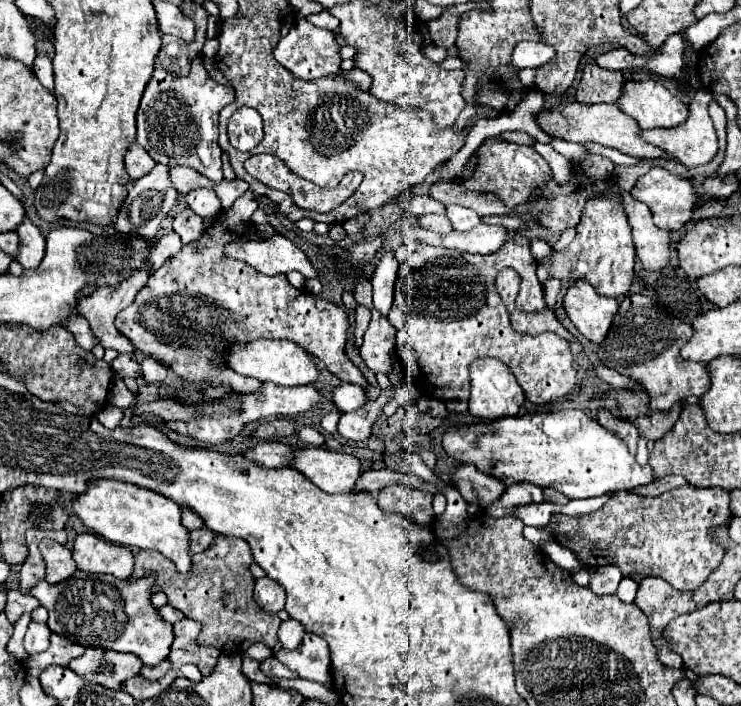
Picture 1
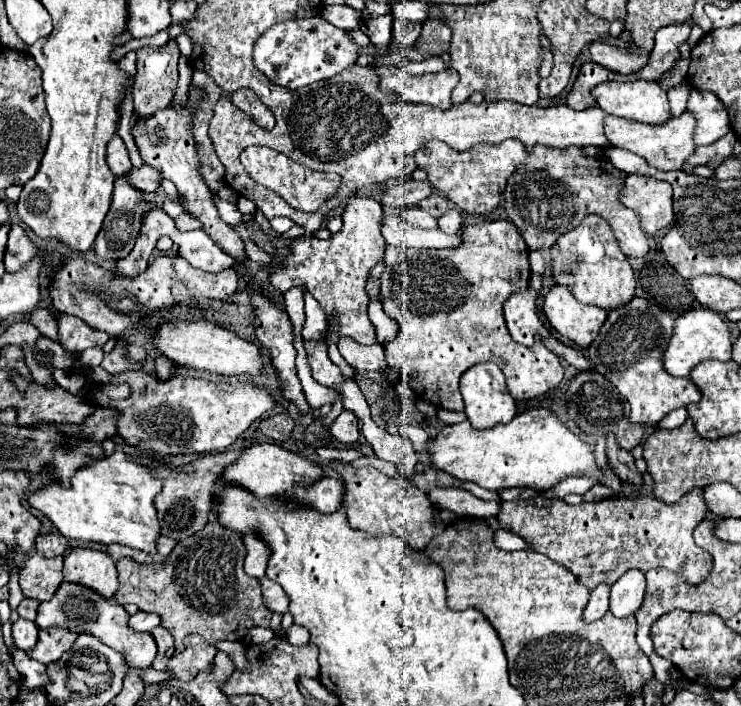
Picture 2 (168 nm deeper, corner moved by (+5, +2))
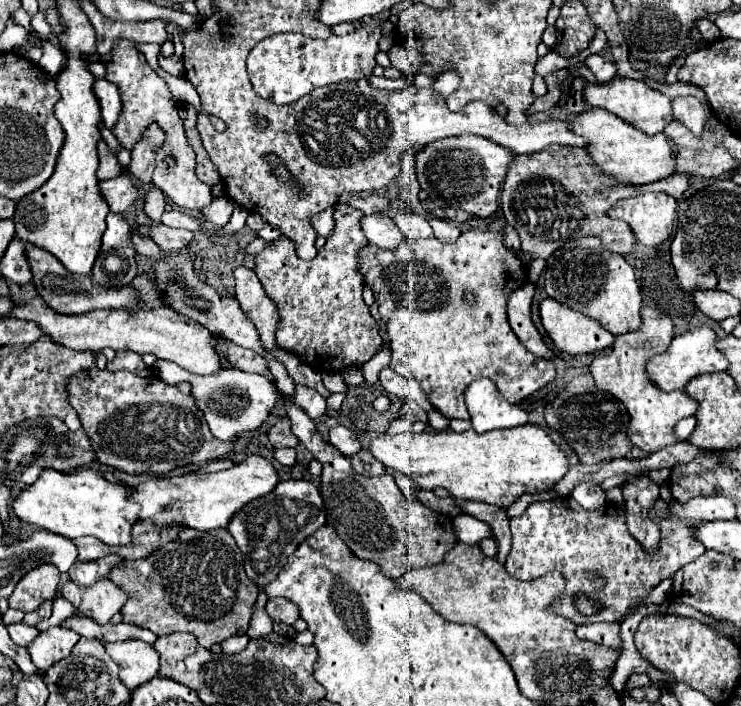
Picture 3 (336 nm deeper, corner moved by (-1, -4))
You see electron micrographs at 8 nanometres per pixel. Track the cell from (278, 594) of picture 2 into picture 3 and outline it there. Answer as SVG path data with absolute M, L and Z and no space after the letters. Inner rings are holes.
M269 598L265 610L275 622L283 622L289 626L299 618L299 608L291 600L285 600L285 598Z

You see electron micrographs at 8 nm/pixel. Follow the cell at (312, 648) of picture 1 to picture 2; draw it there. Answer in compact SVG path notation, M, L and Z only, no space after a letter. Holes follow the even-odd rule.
M293 624L289 630L287 630L287 640L295 646L301 646L301 644L307 644L309 642L309 632L297 624Z

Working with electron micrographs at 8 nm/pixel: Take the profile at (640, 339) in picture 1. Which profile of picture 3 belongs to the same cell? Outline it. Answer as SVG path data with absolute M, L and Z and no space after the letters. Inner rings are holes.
M641 308L641 328L637 332L627 332L621 336L615 336L613 348L607 354L597 354L591 362L591 374L595 378L595 384L607 392L611 392L615 398L619 398L629 416L629 440L641 448L643 452L657 452L669 444L675 444L677 438L673 434L673 426L681 418L689 418L697 412L699 404L685 394L685 390L677 392L663 392L657 388L645 370L645 364L651 356L661 354L669 348L673 340L673 322L667 314L653 310L653 308Z

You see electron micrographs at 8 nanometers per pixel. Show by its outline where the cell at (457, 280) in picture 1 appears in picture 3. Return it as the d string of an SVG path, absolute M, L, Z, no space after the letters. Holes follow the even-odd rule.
M463 230L459 240L453 244L443 244L437 238L405 240L397 250L367 246L359 254L359 268L363 268L365 282L375 292L381 320L387 326L387 336L393 348L391 368L405 378L415 378L433 408L449 420L469 420L463 394L465 388L481 376L491 378L503 398L511 404L519 404L523 398L545 388L557 378L553 362L527 352L507 322L507 298L513 290L525 284L527 270L525 262L505 246L503 232ZM467 292L473 294L473 304L467 302Z

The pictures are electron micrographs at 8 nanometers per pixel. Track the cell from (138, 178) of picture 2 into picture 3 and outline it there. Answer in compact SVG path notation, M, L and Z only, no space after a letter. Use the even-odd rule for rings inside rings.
M125 170L121 176L103 180L103 194L107 194L107 204L111 204L111 212L125 212L131 208L139 196L141 196L141 186L139 182Z

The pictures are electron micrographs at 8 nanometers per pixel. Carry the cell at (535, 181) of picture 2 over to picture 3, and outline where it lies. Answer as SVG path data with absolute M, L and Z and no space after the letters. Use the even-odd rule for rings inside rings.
M551 144L537 154L517 156L507 172L507 180L501 190L501 210L505 214L507 224L511 224L521 240L521 250L529 252L531 258L547 260L557 248L567 244L569 240L579 240L585 236L599 236L603 248L617 254L629 254L633 250L635 234L629 224L623 220L611 218L607 210L611 208L611 200L634 196L641 192L667 192L675 200L679 200L689 186L691 174L673 174L669 178L657 180L644 185L619 184L615 176L605 174L589 156L587 148L571 148ZM611 186L617 186L615 198L611 198Z

